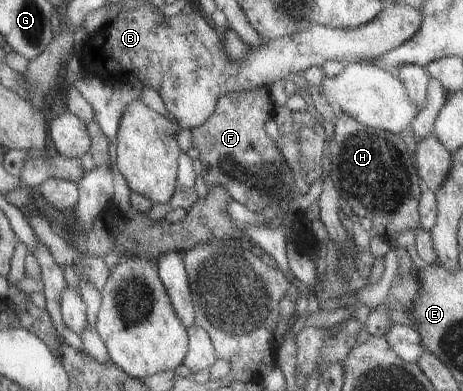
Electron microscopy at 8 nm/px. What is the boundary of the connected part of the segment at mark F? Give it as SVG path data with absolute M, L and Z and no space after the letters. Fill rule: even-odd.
M263 86L229 92L217 99L213 112L203 124L189 130L192 146L199 151L200 175L206 188L219 186L233 200L256 213L267 206L276 209L279 200L293 188L289 166L263 130L265 122L272 119L274 107L268 89Z

